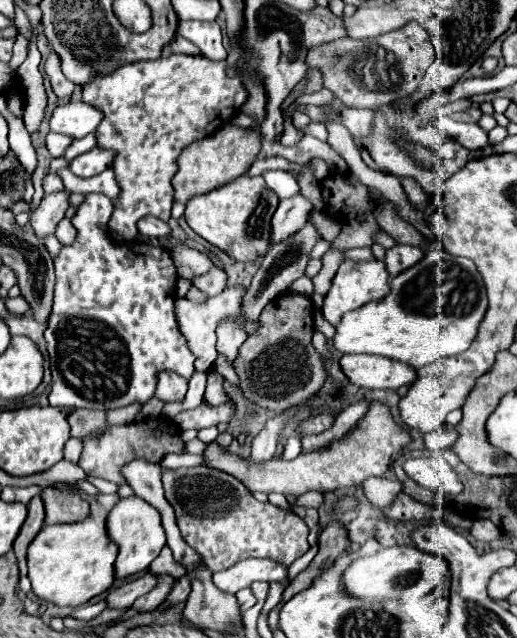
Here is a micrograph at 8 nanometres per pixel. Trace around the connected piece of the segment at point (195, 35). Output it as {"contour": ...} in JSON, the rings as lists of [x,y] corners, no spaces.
{"contour":[[[180,21],[178,33],[192,41],[206,57],[226,59],[226,49],[222,47],[222,35],[216,21]]]}

